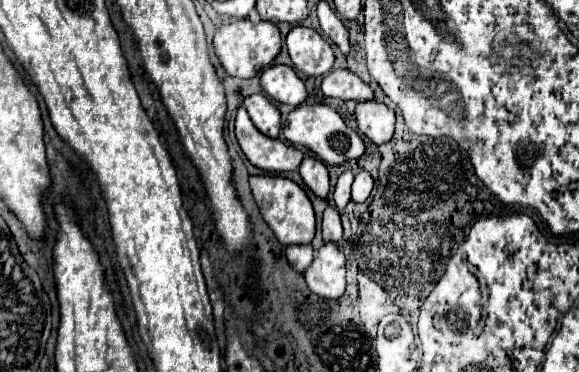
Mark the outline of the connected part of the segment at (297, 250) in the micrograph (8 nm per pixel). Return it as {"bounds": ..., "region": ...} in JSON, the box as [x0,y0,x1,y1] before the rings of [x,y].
{"bounds":[286,244,314,272],"region":[[[298,244],[298,246],[288,246],[286,248],[286,258],[288,258],[288,264],[296,270],[296,272],[304,272],[310,264],[312,264],[312,258],[314,258],[314,250],[310,244]]]}

